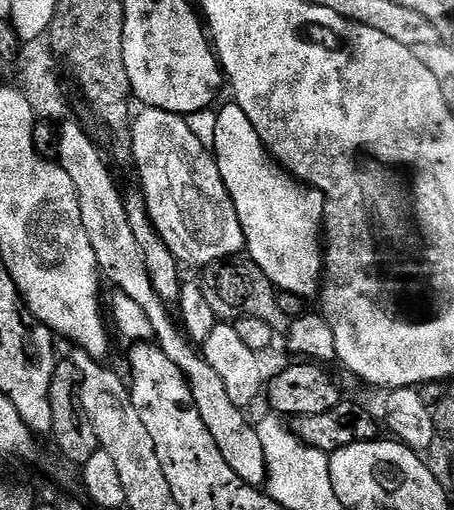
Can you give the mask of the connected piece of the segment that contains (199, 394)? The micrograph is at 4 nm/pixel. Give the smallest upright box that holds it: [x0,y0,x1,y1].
[57,120,266,488]

